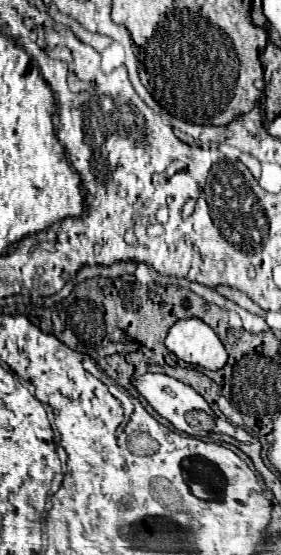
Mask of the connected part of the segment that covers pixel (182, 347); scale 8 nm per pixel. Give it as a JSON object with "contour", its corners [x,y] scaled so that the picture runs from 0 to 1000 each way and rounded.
{"contour":[[[637,575],[594,600],[587,622],[637,647],[722,661],[786,665],[808,650],[808,632],[772,600],[715,575]]]}

